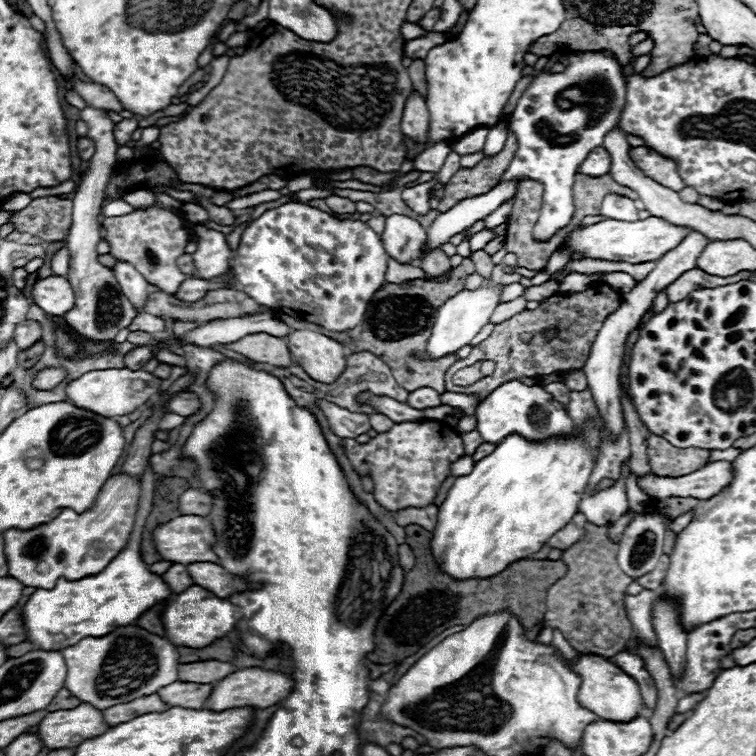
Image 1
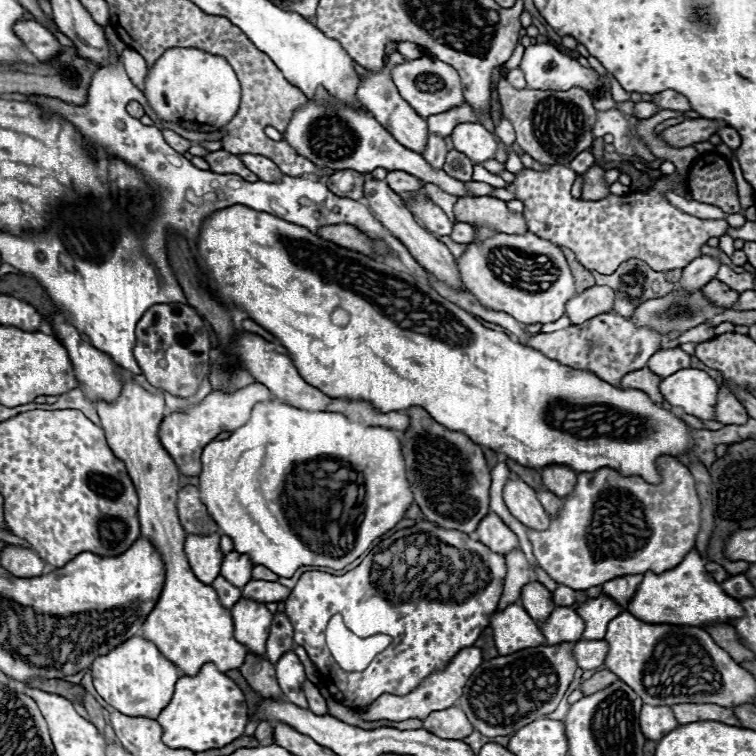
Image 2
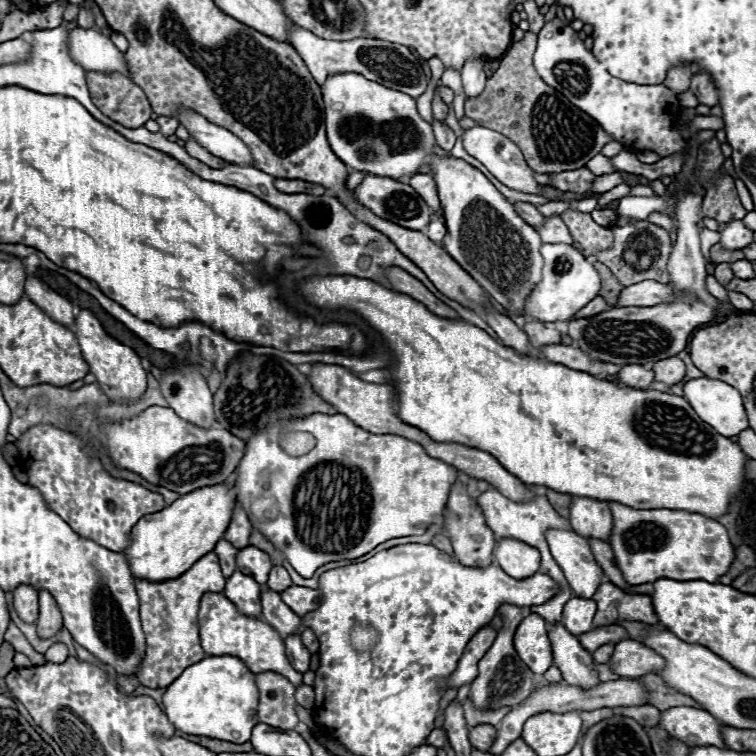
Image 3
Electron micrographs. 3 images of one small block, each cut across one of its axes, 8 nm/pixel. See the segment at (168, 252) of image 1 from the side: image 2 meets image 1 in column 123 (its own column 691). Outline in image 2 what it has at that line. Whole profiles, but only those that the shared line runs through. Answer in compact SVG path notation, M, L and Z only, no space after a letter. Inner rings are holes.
M552 164L548 172L538 172L538 170L528 170L524 168L520 174L516 174L516 182L510 184L508 190L516 192L516 198L524 202L524 218L528 222L528 230L544 240L552 240L558 246L570 248L576 258L584 264L584 268L600 272L600 274L612 274L618 264L624 260L636 256L650 264L652 270L656 272L668 272L676 268L684 268L690 264L696 256L700 256L700 248L706 244L708 238L720 238L728 230L726 220L702 220L690 214L680 212L674 208L666 198L664 192L672 190L670 180L684 180L680 174L670 174L668 180L658 180L650 190L646 192L634 192L634 194L624 194L624 196L606 196L602 200L580 200L570 194L572 182L574 182L574 170L568 166L558 166Z

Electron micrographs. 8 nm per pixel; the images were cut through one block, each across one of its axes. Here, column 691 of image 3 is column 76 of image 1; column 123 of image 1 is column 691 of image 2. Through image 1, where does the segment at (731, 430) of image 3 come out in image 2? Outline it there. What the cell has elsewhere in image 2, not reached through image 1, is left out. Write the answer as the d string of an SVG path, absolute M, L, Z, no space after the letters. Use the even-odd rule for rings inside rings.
M682 368L660 382L660 392L672 404L700 420L716 420L718 384L704 370Z

